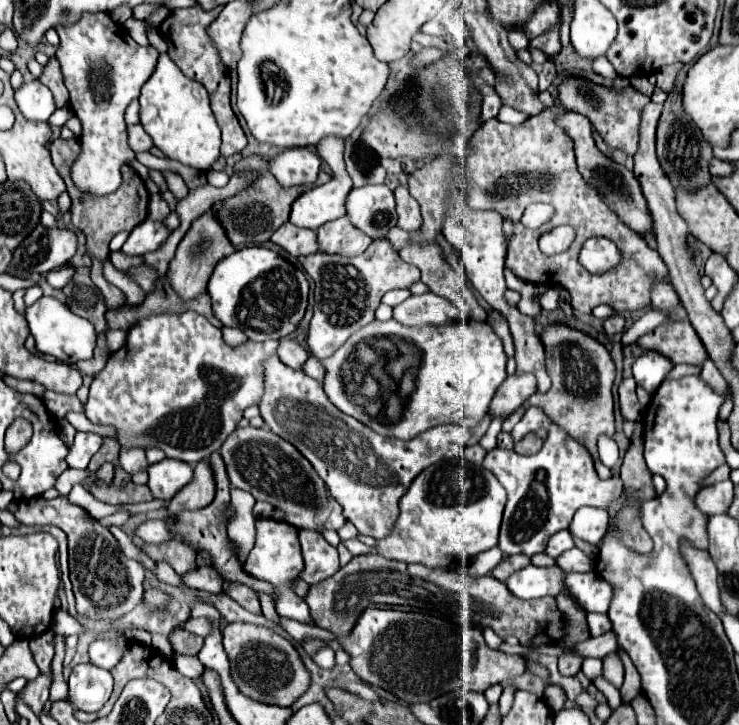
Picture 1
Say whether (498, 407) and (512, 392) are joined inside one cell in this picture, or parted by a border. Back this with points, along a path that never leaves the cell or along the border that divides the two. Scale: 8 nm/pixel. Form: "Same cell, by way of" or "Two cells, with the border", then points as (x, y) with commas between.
Same cell, by way of (506, 402)

